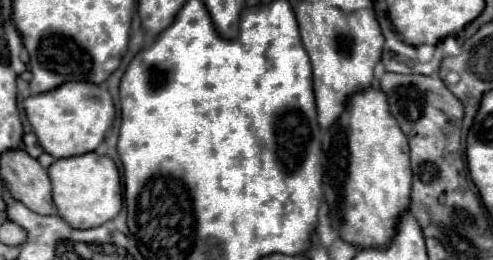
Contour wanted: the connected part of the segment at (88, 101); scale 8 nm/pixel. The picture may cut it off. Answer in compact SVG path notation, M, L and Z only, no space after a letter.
M66 82L52 92L30 96L24 100L24 112L40 146L54 158L68 158L96 150L116 114L110 92L102 84L98 86L90 82Z

